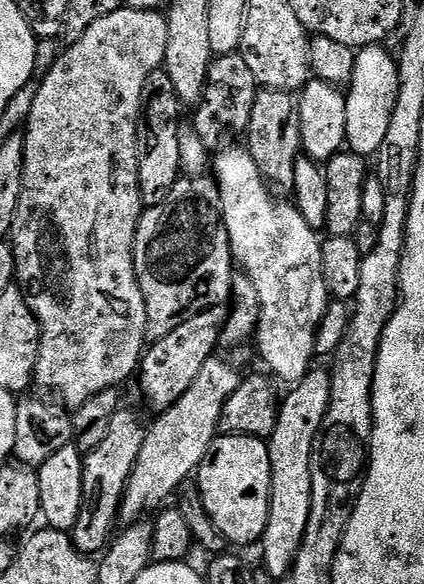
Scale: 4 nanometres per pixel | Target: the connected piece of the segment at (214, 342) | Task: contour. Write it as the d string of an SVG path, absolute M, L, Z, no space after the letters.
M225 304L213 305L211 309L200 311L192 315L192 319L184 319L176 331L168 331L164 339L153 342L143 352L140 368L136 374L136 382L142 388L142 397L146 400L146 405L154 409L155 414L163 413L168 407L192 387L196 375L200 375L200 370L208 359L215 356L219 348L218 336L222 334L222 328L226 322L228 309Z

